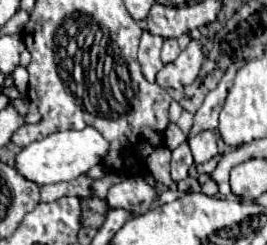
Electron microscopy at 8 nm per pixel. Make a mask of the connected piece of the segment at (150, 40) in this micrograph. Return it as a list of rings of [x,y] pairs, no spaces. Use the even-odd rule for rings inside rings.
[[[139,21],[139,26],[142,29],[141,45],[139,45],[139,63],[141,63],[145,79],[153,83],[155,75],[163,69],[163,63],[161,63],[161,57],[159,57],[163,37],[149,33],[146,21]]]

